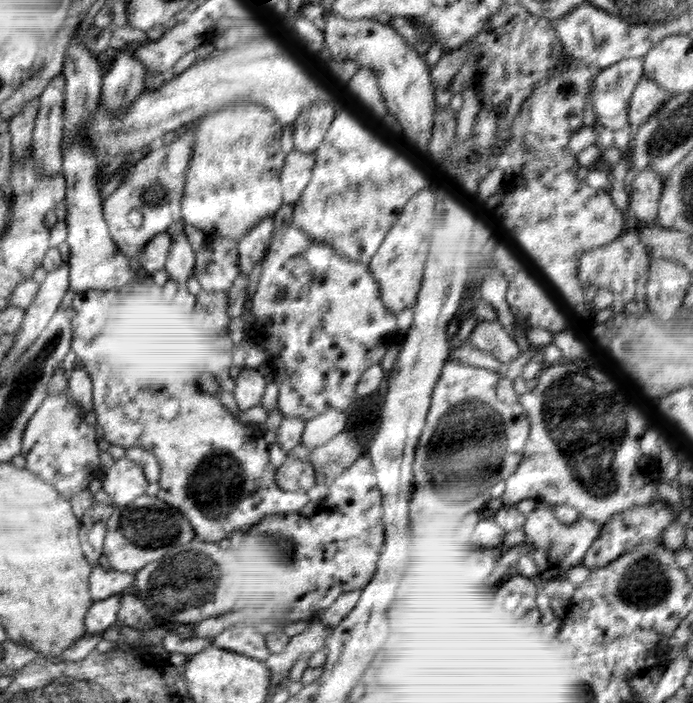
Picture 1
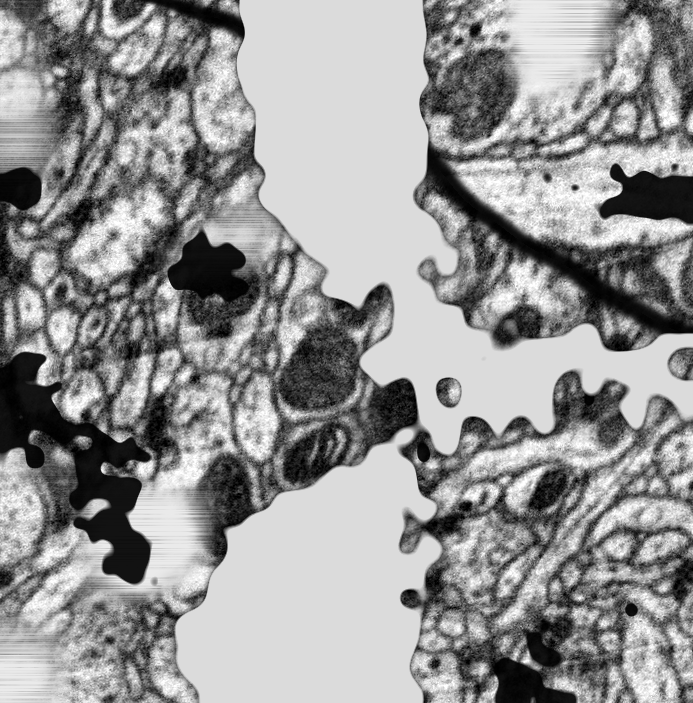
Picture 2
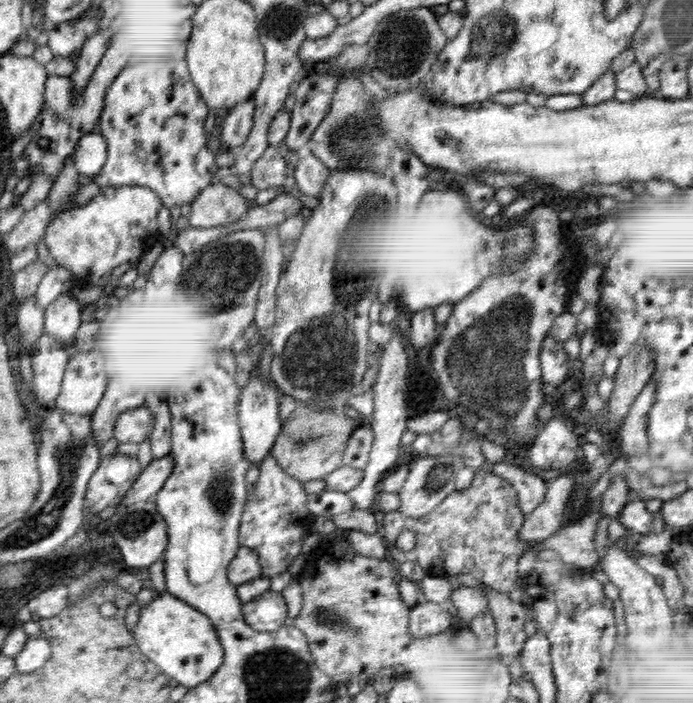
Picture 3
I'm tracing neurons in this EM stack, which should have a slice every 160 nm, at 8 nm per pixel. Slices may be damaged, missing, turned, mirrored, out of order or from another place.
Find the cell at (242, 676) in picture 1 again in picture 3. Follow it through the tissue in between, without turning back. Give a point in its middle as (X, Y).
(178, 639)

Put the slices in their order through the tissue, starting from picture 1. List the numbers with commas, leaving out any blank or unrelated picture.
1, 2, 3

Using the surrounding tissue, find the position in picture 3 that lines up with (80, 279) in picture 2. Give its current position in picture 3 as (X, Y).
(79, 257)

